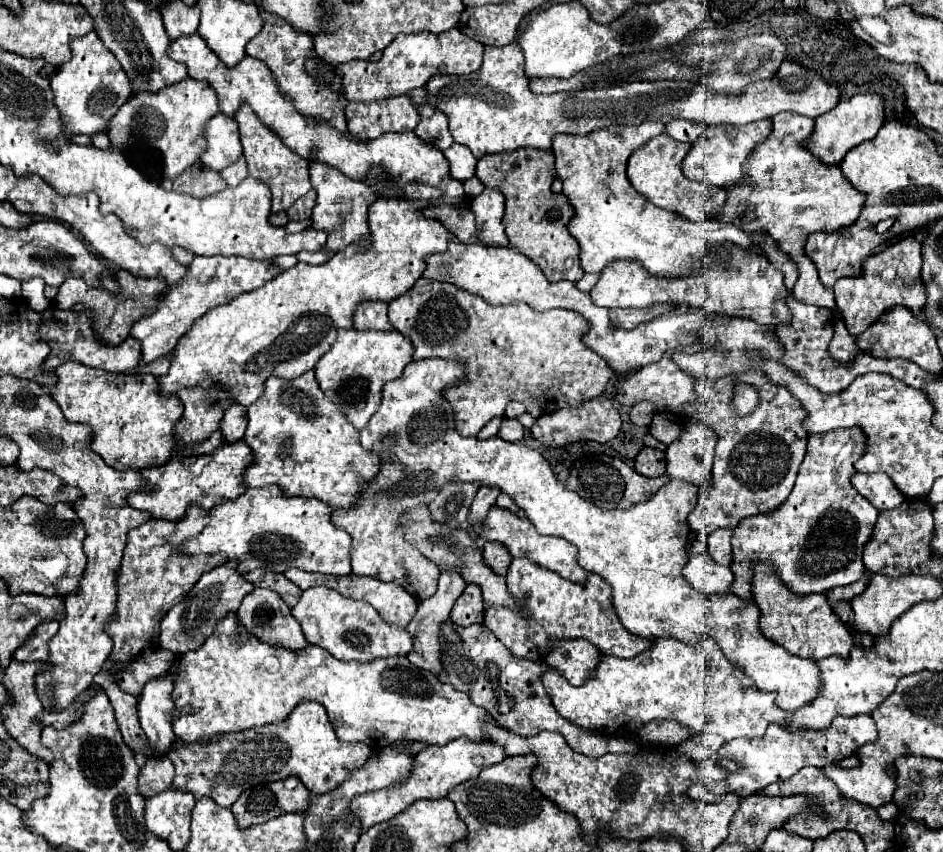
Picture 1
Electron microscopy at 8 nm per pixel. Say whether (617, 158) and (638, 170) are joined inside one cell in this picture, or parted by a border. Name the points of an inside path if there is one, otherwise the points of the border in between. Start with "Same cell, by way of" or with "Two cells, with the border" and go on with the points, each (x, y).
Two cells, with the border (665, 133), (659, 134), (656, 138), (651, 138), (645, 146), (631, 154), (627, 162), (626, 175), (633, 188), (649, 200), (651, 204), (680, 216)

